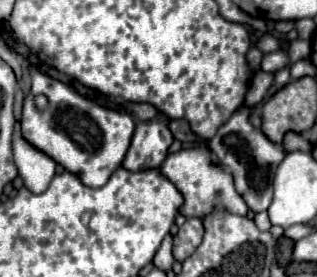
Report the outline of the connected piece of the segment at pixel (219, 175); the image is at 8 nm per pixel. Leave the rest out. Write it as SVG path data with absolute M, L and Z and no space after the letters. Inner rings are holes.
M184 149L178 153L170 153L164 163L160 165L162 175L166 175L176 189L184 195L184 205L182 205L182 215L186 217L204 217L210 213L214 207L226 207L230 213L246 215L248 207L244 199L236 193L232 175L228 175L222 167L214 165L210 159L210 153L206 149Z

